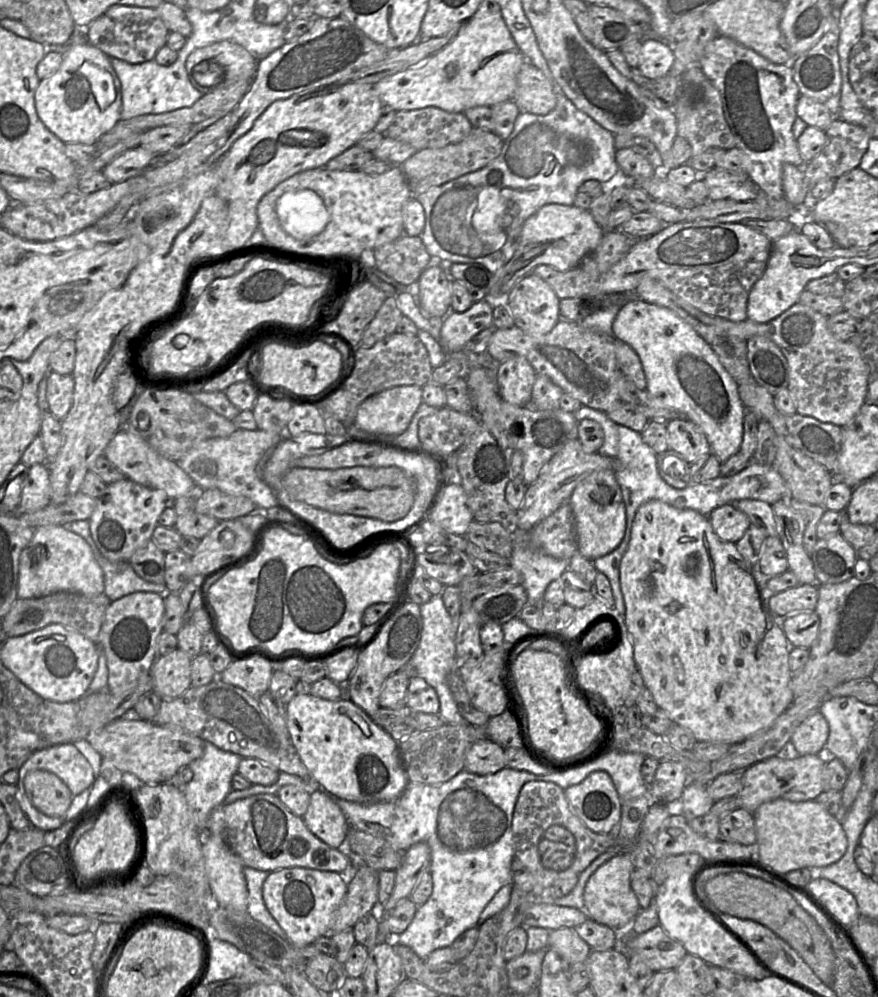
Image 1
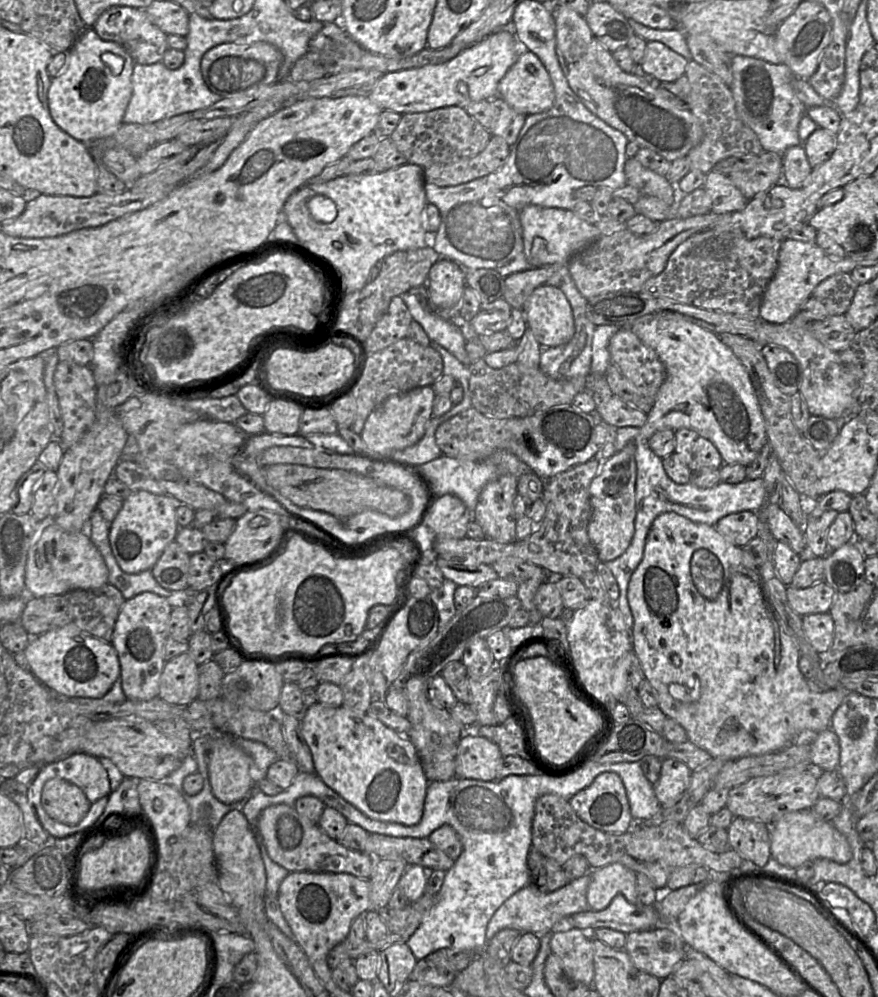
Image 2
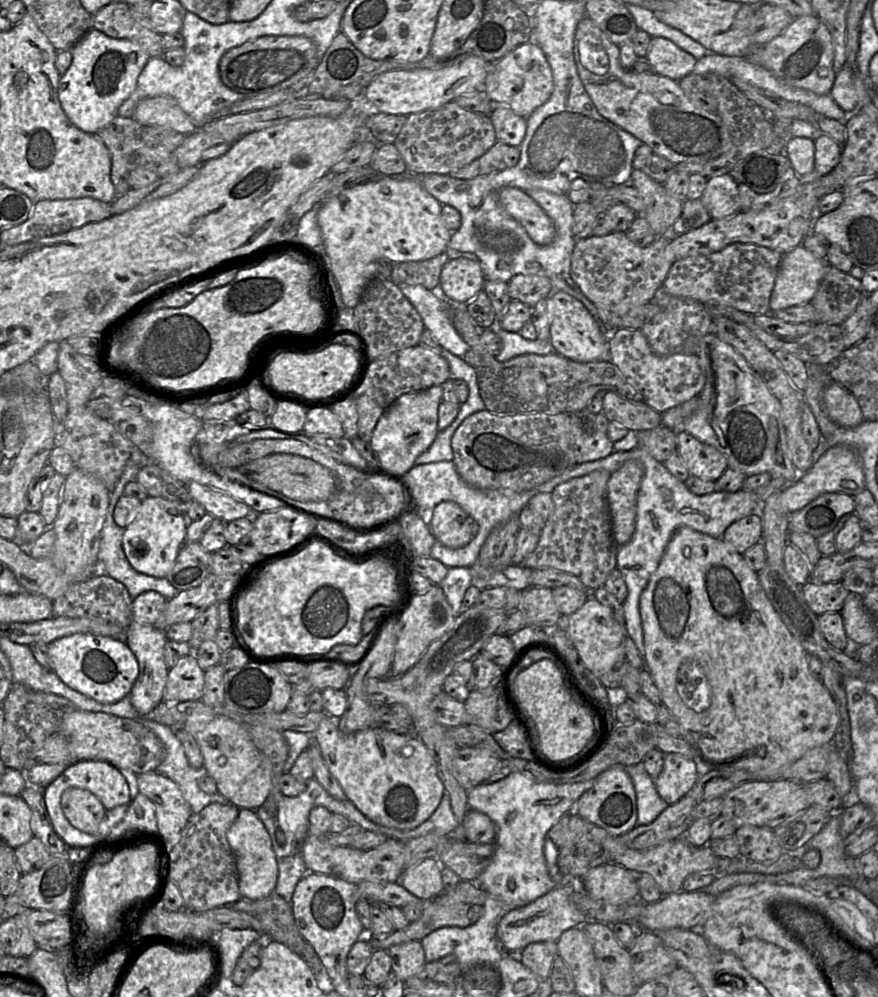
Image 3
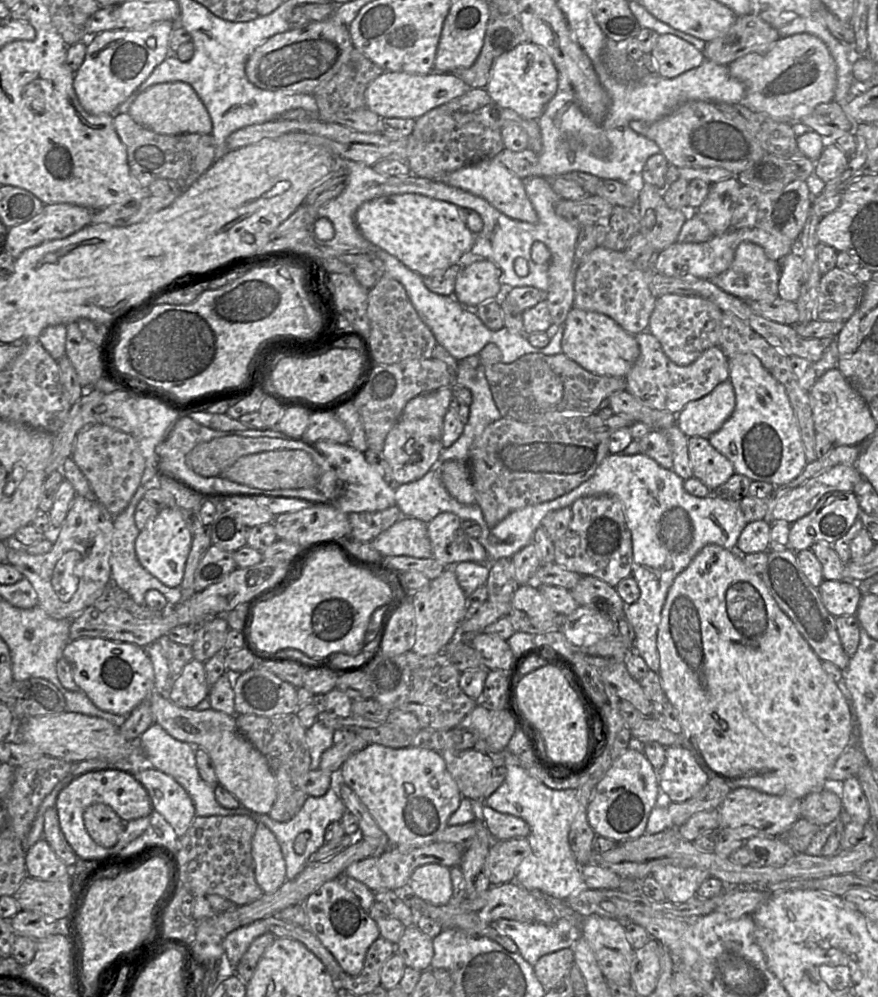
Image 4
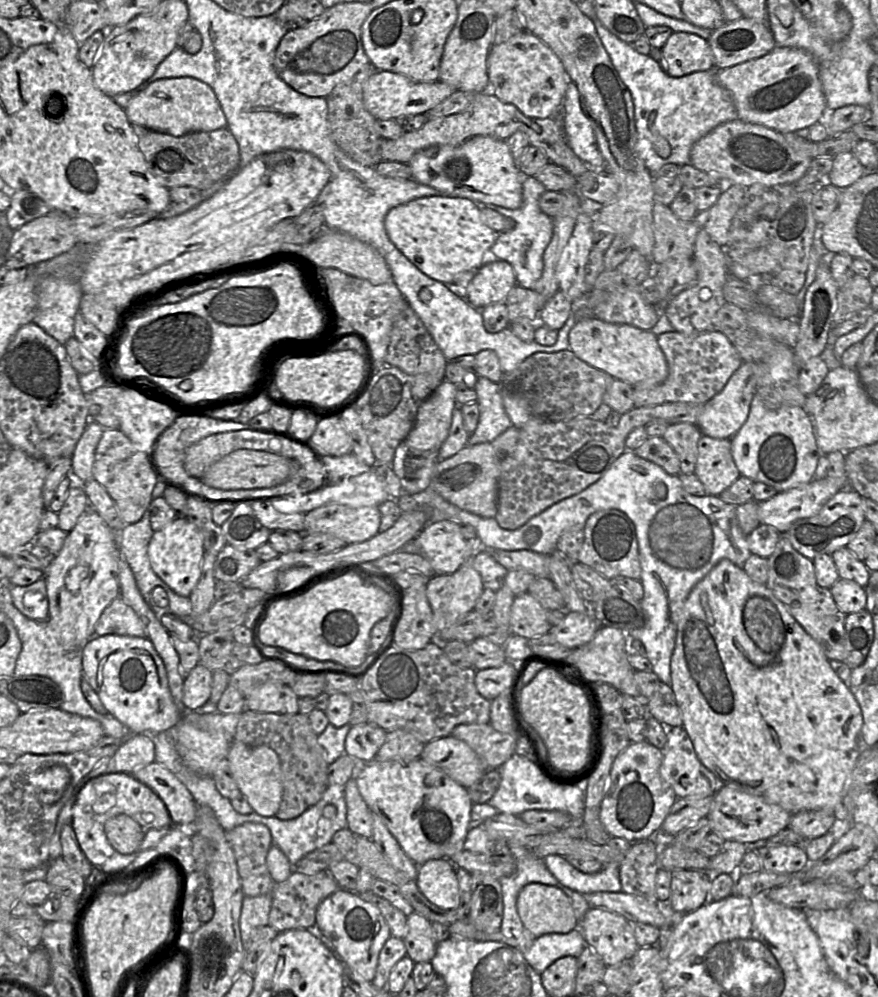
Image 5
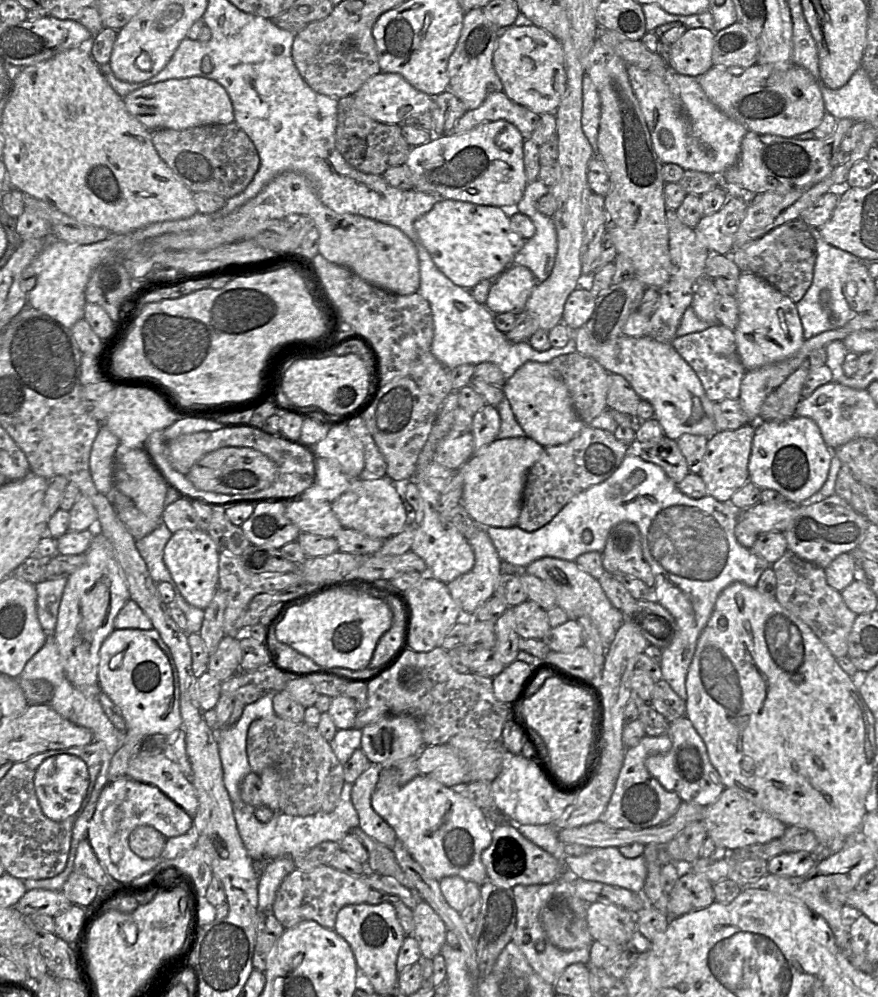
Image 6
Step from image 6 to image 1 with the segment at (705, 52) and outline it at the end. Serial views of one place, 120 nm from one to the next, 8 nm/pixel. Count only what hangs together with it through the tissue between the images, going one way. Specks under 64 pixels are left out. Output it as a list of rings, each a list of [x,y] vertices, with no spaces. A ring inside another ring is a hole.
[[[644,39],[639,69],[649,79],[669,75],[675,61],[674,51],[667,42]]]

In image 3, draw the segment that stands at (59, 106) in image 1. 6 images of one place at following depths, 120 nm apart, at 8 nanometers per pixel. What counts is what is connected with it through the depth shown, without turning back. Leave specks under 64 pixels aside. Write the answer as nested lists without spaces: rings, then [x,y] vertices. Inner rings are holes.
[[[91,28],[71,49],[72,63],[61,75],[58,97],[69,120],[82,131],[96,134],[117,115],[121,104],[133,93],[150,56],[137,43],[111,38]]]

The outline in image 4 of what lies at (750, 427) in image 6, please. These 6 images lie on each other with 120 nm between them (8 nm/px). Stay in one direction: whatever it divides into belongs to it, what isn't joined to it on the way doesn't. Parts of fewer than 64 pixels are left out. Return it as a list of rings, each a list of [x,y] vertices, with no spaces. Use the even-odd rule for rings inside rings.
[[[700,436],[689,437],[688,454],[693,476],[714,491],[734,473],[732,463]]]

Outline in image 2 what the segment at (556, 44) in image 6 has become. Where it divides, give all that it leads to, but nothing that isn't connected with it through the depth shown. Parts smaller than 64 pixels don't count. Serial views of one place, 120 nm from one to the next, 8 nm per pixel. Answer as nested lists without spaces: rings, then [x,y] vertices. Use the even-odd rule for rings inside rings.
[[[527,50],[499,82],[497,96],[518,113],[529,115],[550,109],[554,104],[555,91],[543,62]]]

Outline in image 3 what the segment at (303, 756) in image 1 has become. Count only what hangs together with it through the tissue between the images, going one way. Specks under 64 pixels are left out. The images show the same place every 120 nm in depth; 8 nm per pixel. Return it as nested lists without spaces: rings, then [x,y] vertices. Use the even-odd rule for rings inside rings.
[[[327,715],[312,737],[347,799],[382,826],[410,830],[426,821],[440,804],[444,785],[425,745],[412,732],[398,734],[380,727],[344,734],[338,728],[338,720],[339,717]]]

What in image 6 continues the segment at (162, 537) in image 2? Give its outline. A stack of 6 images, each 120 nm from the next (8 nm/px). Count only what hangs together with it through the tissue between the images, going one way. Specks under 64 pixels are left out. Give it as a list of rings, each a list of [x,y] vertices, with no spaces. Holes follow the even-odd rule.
[[[181,529],[167,542],[163,561],[182,597],[187,603],[204,610],[211,602],[218,587],[219,549],[213,539],[200,529]]]

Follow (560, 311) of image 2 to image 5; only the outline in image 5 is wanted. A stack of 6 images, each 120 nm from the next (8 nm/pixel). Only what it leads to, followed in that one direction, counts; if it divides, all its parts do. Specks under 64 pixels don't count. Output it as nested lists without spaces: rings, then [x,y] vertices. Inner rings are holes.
[[[597,318],[579,319],[569,332],[569,350],[592,367],[635,388],[659,385],[669,372],[657,336],[631,325],[608,323]]]

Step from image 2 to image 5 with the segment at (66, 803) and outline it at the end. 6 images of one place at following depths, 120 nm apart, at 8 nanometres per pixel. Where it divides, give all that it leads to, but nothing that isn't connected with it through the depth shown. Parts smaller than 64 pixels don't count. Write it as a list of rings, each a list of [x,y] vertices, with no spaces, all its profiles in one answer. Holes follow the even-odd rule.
[[[117,815],[107,820],[104,830],[110,845],[122,854],[139,852],[146,831],[126,815]]]

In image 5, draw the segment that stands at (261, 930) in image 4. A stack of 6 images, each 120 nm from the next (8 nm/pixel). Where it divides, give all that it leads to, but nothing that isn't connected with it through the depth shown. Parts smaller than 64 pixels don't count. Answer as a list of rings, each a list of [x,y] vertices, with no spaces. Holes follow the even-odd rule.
[[[271,893],[256,897],[245,896],[240,917],[240,932],[243,945],[249,943],[254,930],[269,925],[272,902]]]

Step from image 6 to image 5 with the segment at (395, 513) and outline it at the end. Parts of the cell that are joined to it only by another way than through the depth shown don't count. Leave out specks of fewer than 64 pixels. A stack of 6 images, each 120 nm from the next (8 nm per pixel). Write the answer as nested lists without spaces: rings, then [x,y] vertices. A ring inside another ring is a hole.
[[[326,504],[305,513],[305,532],[329,534],[353,544],[375,536],[379,532],[380,521],[378,506],[355,508]]]

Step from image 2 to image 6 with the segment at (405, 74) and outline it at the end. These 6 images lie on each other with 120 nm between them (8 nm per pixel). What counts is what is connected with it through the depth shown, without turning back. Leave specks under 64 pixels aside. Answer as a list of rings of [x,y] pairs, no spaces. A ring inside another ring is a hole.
[[[383,71],[367,80],[353,96],[356,107],[373,120],[399,125],[411,116],[430,112],[434,97],[416,89],[401,75]]]

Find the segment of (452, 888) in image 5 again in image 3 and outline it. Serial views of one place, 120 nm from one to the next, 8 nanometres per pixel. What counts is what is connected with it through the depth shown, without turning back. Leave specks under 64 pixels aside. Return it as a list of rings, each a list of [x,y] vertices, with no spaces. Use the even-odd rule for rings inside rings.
[[[425,858],[405,869],[400,884],[420,899],[432,899],[444,892],[442,868],[437,858]]]

